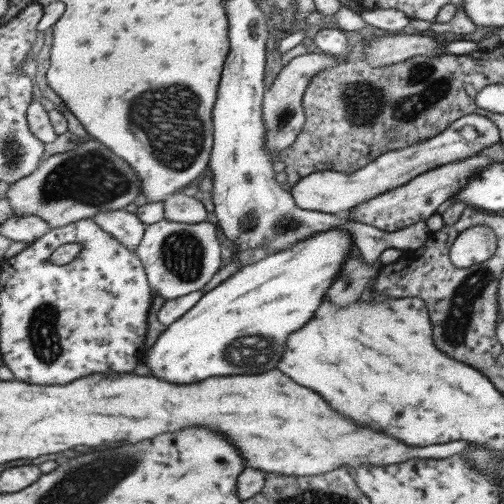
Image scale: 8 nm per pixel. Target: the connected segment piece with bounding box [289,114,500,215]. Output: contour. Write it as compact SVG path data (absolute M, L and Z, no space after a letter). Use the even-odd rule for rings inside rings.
M465 114L439 134L413 145L380 154L375 160L369 161L369 164L362 166L354 173L343 174L333 170L317 171L300 178L289 191L292 192L297 206L303 211L343 214L358 206L359 203L375 197L376 194L405 184L422 172L473 156L482 148L491 146L499 140L498 128L488 118L476 114Z

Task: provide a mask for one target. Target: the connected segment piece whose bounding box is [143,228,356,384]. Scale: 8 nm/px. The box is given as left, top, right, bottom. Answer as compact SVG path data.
M331 228L330 230L320 231L315 236L309 239L300 241L298 244L293 245L289 249L279 251L277 253L268 254L263 260L243 267L237 271L234 275L225 279L215 288L211 289L202 296L202 299L191 309L187 311L185 316L182 316L177 322L174 322L171 326L167 327L167 331L161 337L159 341L153 345L150 352L145 353L143 357L143 363L151 368L153 375L162 379L171 380L171 382L179 382L179 384L191 384L201 382L201 380L207 380L211 377L233 377L235 375L243 374L265 374L270 370L275 370L280 365L280 362L285 356L285 350L287 350L287 338L297 331L297 328L301 328L304 324L308 324L312 320L312 316L320 304L322 304L322 298L326 296L327 289L332 285L332 282L336 279L337 273L341 271L341 265L343 261L347 259L348 254L352 251L355 252L356 247L353 246L353 240L351 236L345 232L345 230L339 230L339 228Z

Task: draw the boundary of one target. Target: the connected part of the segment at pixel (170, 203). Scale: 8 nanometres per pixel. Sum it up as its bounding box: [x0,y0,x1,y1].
[165,192,207,224]

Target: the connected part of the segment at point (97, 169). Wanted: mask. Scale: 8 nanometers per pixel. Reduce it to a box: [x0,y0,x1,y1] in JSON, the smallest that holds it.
[6,138,142,229]

